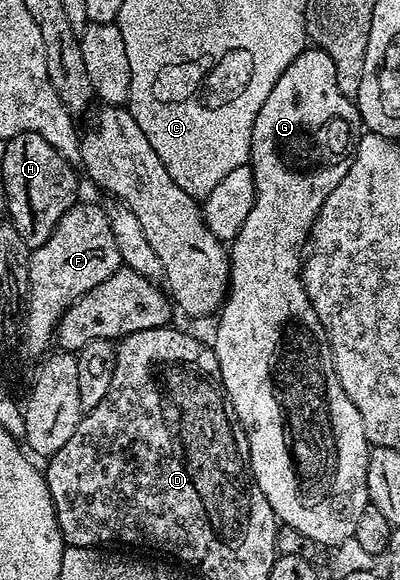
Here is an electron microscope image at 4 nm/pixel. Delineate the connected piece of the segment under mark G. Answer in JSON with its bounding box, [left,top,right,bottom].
[210,47,370,546]

